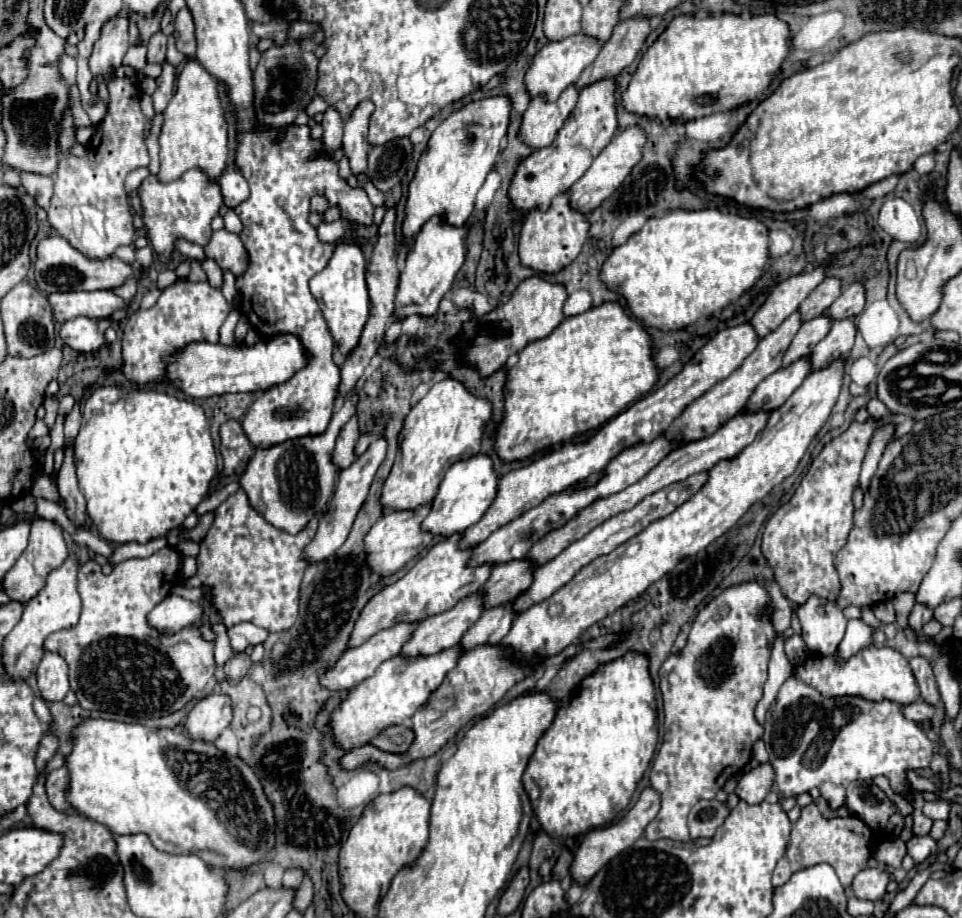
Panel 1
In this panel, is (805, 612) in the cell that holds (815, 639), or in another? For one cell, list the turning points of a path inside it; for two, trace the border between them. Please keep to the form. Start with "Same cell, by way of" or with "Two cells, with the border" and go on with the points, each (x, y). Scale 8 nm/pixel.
Same cell, by way of (812, 626)

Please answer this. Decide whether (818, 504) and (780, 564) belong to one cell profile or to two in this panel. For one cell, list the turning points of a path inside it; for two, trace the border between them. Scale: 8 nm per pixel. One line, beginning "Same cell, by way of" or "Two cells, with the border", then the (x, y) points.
Same cell, by way of (810, 510), (791, 517), (784, 528)

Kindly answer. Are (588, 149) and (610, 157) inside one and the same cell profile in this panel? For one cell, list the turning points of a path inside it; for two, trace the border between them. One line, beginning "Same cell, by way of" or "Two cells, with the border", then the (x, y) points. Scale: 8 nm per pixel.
Two cells, with the border (566, 193), (587, 172), (595, 158), (599, 156), (603, 148), (607, 147), (607, 144), (611, 142), (613, 136), (618, 131)

